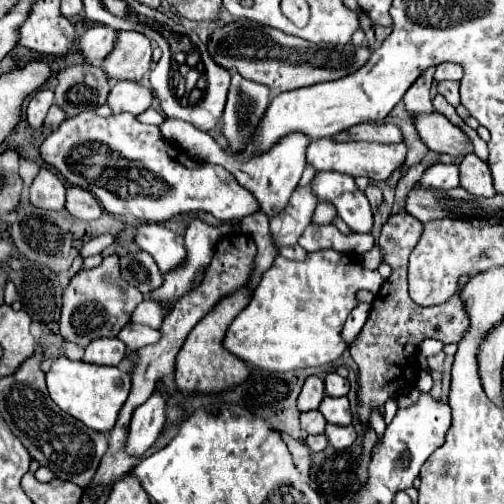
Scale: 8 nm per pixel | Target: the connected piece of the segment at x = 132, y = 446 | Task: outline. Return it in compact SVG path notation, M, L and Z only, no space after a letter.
M154 393L132 415L126 435L126 453L130 457L142 457L160 437L164 419L164 393Z

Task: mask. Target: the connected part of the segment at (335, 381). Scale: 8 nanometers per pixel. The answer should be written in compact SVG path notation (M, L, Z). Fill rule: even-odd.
M328 373L326 379L324 379L324 383L326 383L326 395L330 395L330 397L342 397L350 389L348 379L340 377L338 373Z

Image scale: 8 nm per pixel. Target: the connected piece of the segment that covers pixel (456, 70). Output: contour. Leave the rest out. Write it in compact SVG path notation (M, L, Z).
M442 63L442 65L436 67L434 79L436 79L436 81L444 81L444 79L460 81L460 79L462 79L462 67L460 67L458 63Z

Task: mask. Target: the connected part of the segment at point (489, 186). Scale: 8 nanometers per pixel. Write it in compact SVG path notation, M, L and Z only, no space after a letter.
M474 153L466 155L460 163L460 185L480 197L492 197L494 195L494 183L490 177L490 167L486 161L476 157Z

